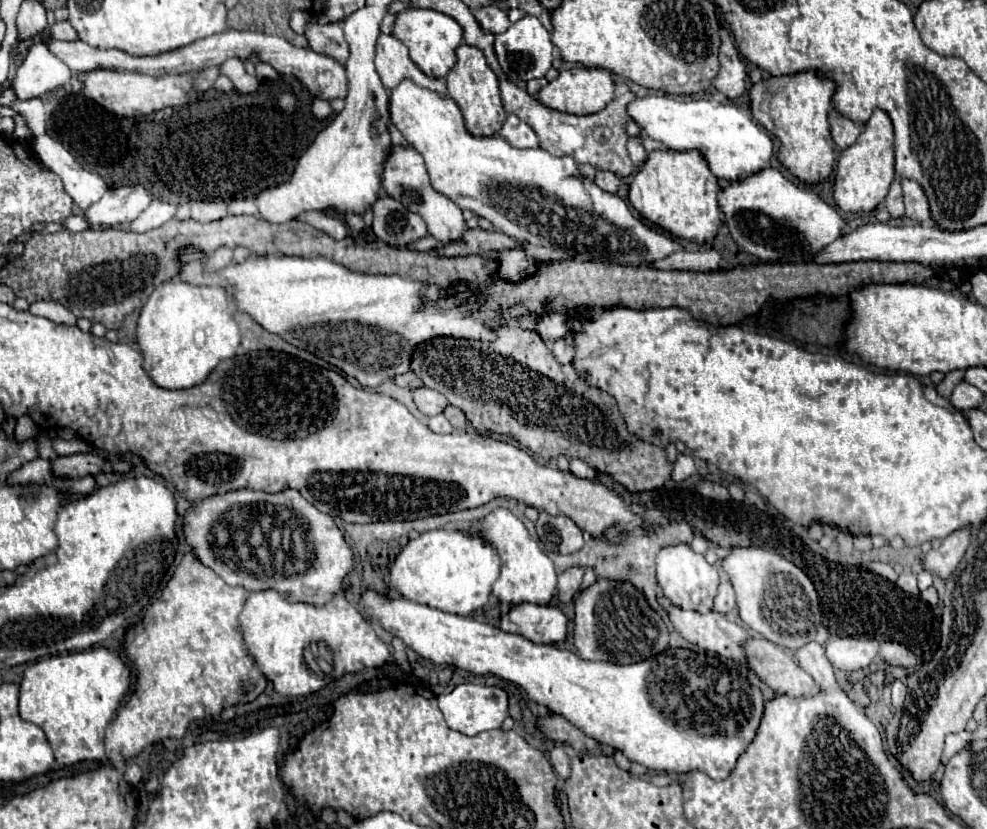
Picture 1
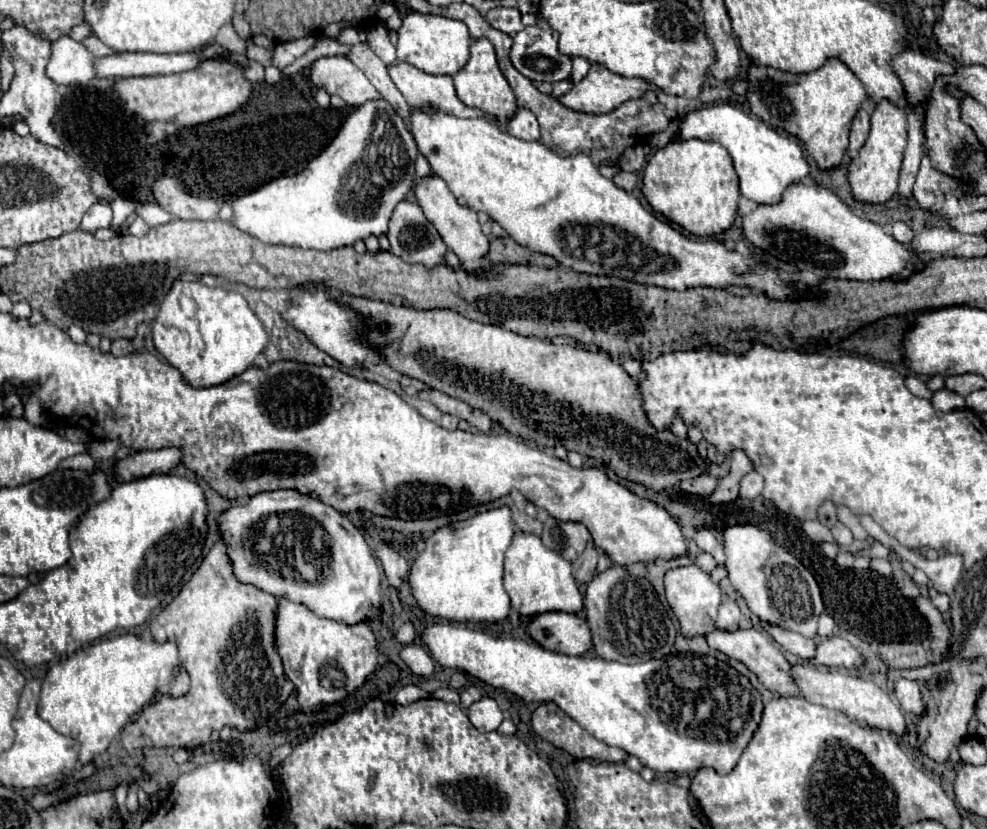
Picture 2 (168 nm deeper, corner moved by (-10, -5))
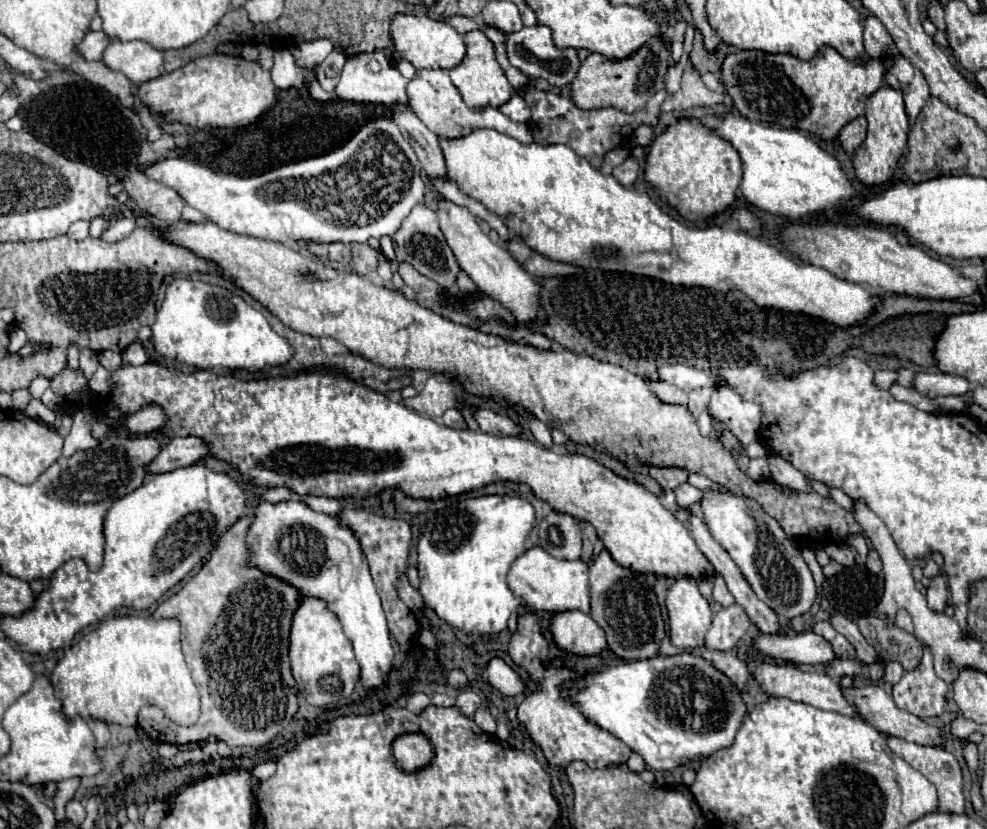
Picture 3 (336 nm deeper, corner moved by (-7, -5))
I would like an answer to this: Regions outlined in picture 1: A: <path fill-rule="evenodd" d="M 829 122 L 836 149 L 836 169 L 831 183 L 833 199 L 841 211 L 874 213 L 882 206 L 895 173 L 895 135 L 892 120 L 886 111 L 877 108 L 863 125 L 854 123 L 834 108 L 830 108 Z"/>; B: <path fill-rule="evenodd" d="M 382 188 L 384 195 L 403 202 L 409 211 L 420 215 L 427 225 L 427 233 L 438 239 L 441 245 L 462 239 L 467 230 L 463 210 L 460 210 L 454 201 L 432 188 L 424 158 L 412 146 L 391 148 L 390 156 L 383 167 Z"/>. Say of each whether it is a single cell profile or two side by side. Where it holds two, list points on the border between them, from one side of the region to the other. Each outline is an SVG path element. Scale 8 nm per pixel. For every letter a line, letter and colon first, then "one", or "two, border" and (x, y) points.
A: two, border (862, 125), (855, 140), (847, 147), (838, 151)
B: one

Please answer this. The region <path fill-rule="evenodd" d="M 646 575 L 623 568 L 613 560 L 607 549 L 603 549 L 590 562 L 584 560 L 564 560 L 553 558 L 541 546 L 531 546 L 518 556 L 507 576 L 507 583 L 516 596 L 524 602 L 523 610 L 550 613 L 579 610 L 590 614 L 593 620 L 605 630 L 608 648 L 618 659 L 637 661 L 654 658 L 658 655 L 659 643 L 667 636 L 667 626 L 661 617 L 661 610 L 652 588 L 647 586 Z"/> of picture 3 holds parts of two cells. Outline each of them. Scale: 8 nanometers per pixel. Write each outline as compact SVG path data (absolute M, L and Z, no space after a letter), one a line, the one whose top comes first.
M531 546L518 556L507 576L507 583L524 602L523 610L550 613L579 610L590 614L589 566L584 560L553 558L541 546Z
M603 549L596 557L588 562L590 588L590 616L605 630L608 648L618 659L637 661L654 658L658 655L659 643L667 636L667 626L661 617L661 610L652 588L647 586L646 575L623 568L613 560L607 549Z

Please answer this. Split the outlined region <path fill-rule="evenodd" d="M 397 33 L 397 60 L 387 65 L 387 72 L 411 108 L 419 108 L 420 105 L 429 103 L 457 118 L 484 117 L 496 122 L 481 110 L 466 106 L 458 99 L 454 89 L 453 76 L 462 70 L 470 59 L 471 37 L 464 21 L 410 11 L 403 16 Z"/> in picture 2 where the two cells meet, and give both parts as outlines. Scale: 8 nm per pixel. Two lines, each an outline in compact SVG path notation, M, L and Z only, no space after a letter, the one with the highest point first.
M410 11L403 16L397 33L397 59L412 64L422 72L453 77L470 59L471 37L464 21Z
M398 59L387 65L387 72L390 75L392 83L394 83L402 96L404 96L406 103L408 103L411 108L419 108L420 105L429 103L431 106L442 110L442 112L447 112L447 114L452 114L452 116L457 116L457 118L484 117L491 122L496 122L492 117L483 114L481 110L466 106L466 104L458 99L457 92L454 89L453 77L451 76L428 74L427 72L418 70L418 68L412 66L412 64Z

